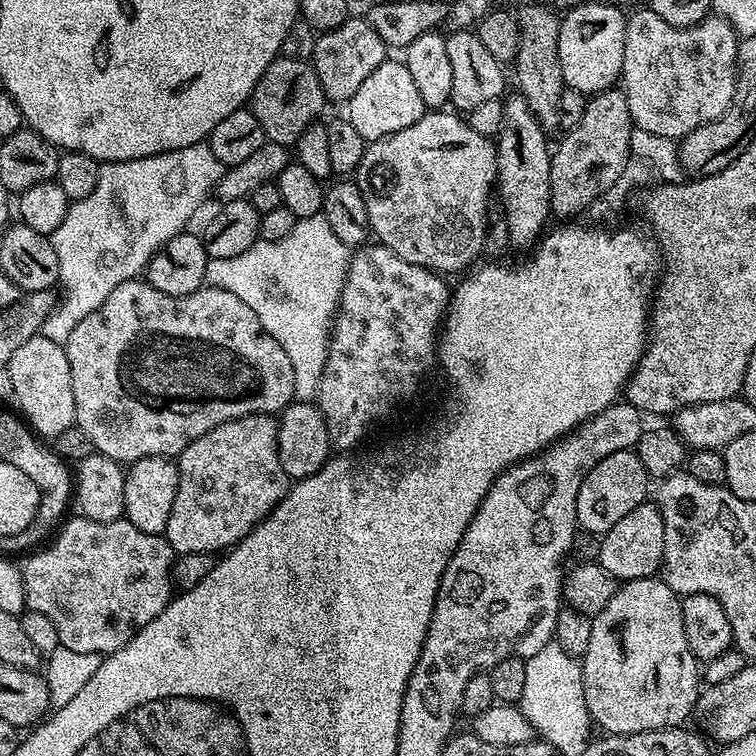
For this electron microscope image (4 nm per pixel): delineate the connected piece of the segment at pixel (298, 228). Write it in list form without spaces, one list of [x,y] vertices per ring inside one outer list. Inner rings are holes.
[[[323,214],[296,220],[293,225],[278,241],[264,238],[250,246],[248,252],[215,261],[214,280],[216,276],[219,287],[242,298],[258,314],[258,322],[262,322],[270,338],[286,350],[290,366],[294,366],[294,397],[308,402],[320,390],[332,321],[348,273],[350,248],[330,230],[330,222]]]

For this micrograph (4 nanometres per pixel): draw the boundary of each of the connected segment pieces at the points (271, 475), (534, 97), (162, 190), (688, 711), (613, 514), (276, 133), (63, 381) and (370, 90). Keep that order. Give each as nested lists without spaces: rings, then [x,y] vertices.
[[[266,412],[234,418],[214,426],[214,430],[202,434],[202,438],[190,442],[190,446],[180,452],[178,494],[174,494],[170,522],[166,522],[166,530],[162,533],[173,553],[223,553],[244,539],[246,534],[250,534],[250,530],[257,528],[275,510],[278,502],[282,502],[288,493],[290,481],[278,458],[277,427],[277,421]]]
[[[524,4],[520,12],[515,13],[516,22],[520,25],[520,45],[516,51],[514,67],[516,67],[516,84],[520,87],[519,95],[528,104],[528,109],[536,116],[540,127],[545,130],[560,128],[560,96],[565,90],[562,78],[562,66],[558,62],[558,34],[560,33],[559,15],[555,16],[544,4]]]
[[[191,144],[173,152],[164,152],[161,156],[147,156],[126,162],[104,162],[100,165],[98,186],[86,194],[86,198],[71,201],[62,226],[51,234],[51,242],[58,254],[60,263],[59,283],[64,284],[68,292],[84,296],[80,300],[80,316],[90,314],[110,296],[122,282],[137,279],[147,269],[150,258],[163,248],[170,238],[185,231],[188,220],[188,203],[195,192],[211,193],[222,178],[225,164],[214,158],[214,150],[207,144]]]
[[[647,576],[641,580],[623,581],[614,598],[592,617],[590,646],[586,646],[582,667],[586,706],[597,729],[605,728],[605,733],[614,736],[629,736],[659,728],[679,728],[688,715],[691,717],[695,713],[696,700],[702,691],[701,665],[686,642],[681,603],[681,597],[663,578]]]
[[[618,450],[614,454],[606,454],[606,458],[602,458],[602,462],[598,462],[598,466],[594,466],[590,470],[590,474],[586,474],[586,478],[582,478],[582,486],[578,490],[578,502],[576,503],[577,525],[585,532],[597,534],[608,532],[610,526],[615,526],[624,515],[630,514],[630,510],[634,510],[634,506],[643,504],[649,499],[648,483],[650,483],[648,471],[646,466],[642,466],[642,458],[638,458],[636,451]]]
[[[291,58],[273,60],[250,97],[250,111],[256,115],[265,137],[273,144],[285,146],[296,144],[309,127],[307,124],[319,114],[323,104],[326,104],[326,97],[315,67],[311,63]]]
[[[37,334],[22,342],[6,366],[10,370],[10,382],[14,382],[14,400],[20,403],[23,419],[37,436],[54,438],[75,425],[76,407],[70,362],[64,353],[64,345],[59,339],[51,340],[44,335]]]
[[[385,62],[376,67],[366,82],[362,82],[362,86],[358,86],[356,93],[346,101],[346,108],[347,120],[366,142],[381,140],[384,136],[418,122],[418,118],[426,111],[421,95],[418,94],[418,86],[414,86],[414,78],[410,78],[410,70],[404,62]]]

